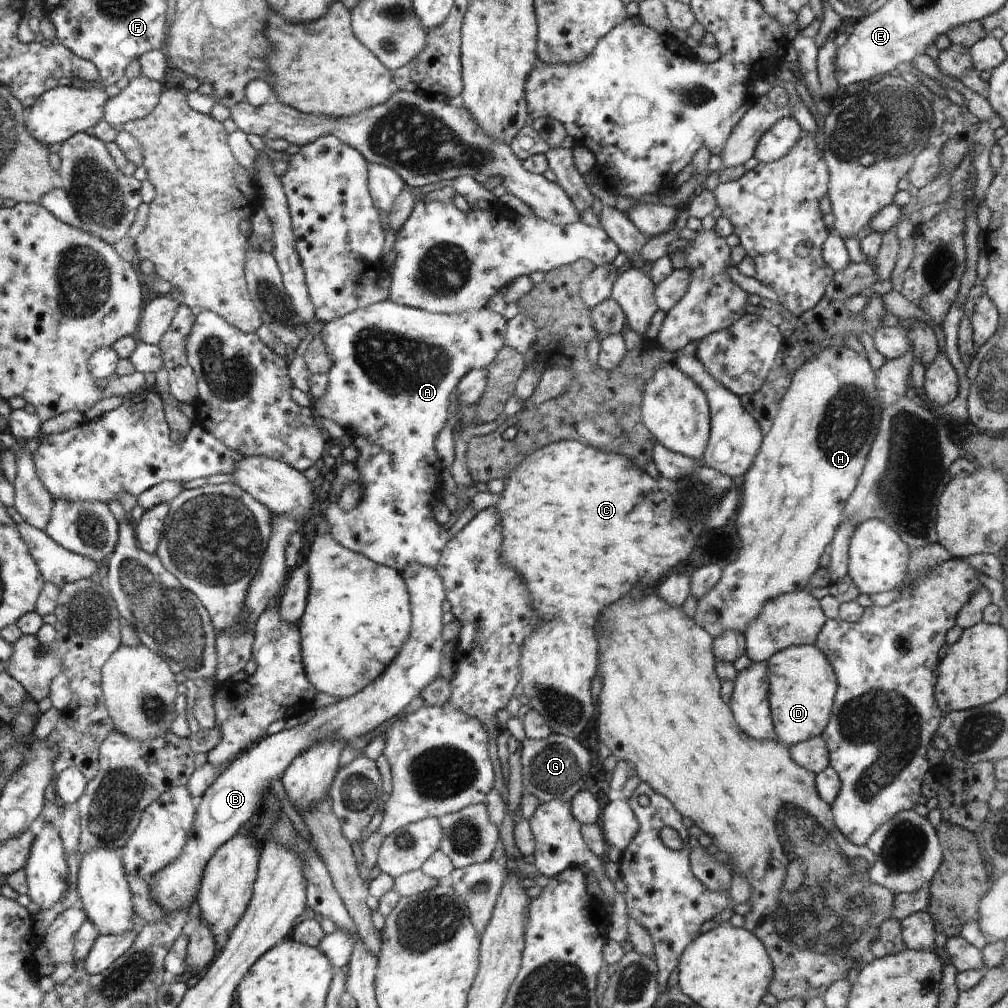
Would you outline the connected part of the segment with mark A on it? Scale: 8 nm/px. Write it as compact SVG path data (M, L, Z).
M382 301L373 303L370 306L355 310L346 317L337 318L336 321L326 323L325 327L318 334L322 337L326 345L327 352L330 354L332 368L328 372L329 385L323 397L319 401L312 401L312 408L320 419L329 418L345 428L354 438L354 446L358 451L355 466L359 470L358 482L361 484L361 501L352 510L342 510L337 504L330 504L325 510L325 520L330 526L330 534L337 539L342 546L349 547L350 550L357 551L376 564L386 565L394 570L403 570L410 563L418 563L427 567L434 567L438 564L442 549L448 540L447 530L444 529L433 515L433 508L441 501L442 494L436 490L442 490L443 484L438 480L438 475L444 469L439 459L435 442L438 433L447 425L449 419L450 405L458 405L457 413L462 425L475 425L477 422L476 405L462 405L457 402L457 386L459 380L472 369L486 368L498 354L498 351L505 345L505 330L507 328L506 318L500 313L495 313L487 307L477 311L463 312L460 314L431 313L424 309L397 305L392 301Z

